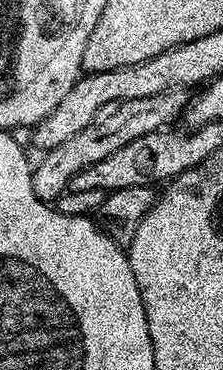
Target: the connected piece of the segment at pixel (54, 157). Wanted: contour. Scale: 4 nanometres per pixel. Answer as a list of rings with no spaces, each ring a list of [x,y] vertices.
[[[178,87],[139,99],[112,101],[99,107],[99,111],[93,116],[91,123],[87,123],[87,127],[83,127],[83,131],[79,131],[79,135],[71,135],[71,139],[67,139],[67,143],[59,143],[59,147],[48,150],[42,156],[45,158],[38,165],[36,162],[32,166],[35,195],[40,201],[56,202],[56,197],[64,189],[68,190],[72,186],[73,177],[77,173],[99,163],[99,159],[107,159],[107,155],[119,151],[119,147],[127,147],[127,143],[131,143],[143,135],[160,133],[166,127],[172,126],[169,125],[172,121],[180,122],[190,100],[190,90]]]

